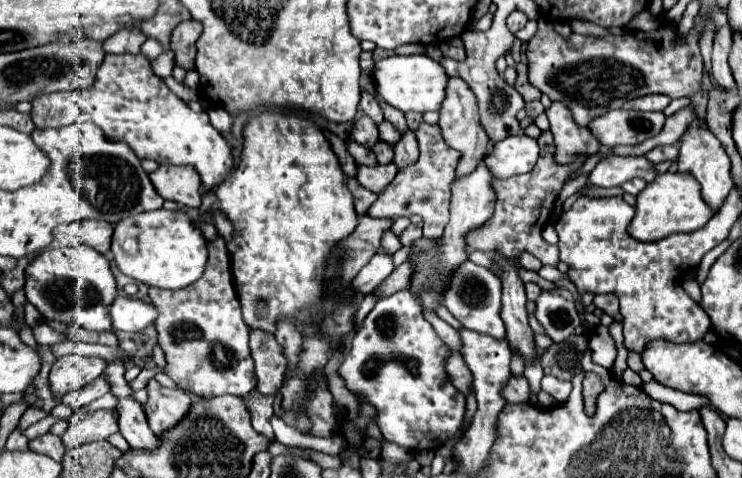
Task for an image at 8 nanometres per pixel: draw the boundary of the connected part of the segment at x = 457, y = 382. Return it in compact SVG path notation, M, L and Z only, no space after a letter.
M451 352L449 360L447 360L447 372L449 372L449 378L453 382L453 386L463 392L463 394L469 394L469 388L471 388L471 370L465 366L465 360L459 352Z

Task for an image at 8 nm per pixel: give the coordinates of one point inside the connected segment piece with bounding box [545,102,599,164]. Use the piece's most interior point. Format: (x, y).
(570, 138)

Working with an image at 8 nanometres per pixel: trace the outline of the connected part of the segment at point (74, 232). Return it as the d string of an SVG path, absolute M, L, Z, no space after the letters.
M79 220L71 224L61 224L53 230L55 246L91 246L103 256L109 256L113 228L105 220Z

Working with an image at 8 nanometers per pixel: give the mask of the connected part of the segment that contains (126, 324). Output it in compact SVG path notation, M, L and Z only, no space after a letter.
M117 296L111 304L111 320L115 330L143 332L147 326L155 324L157 308L151 302L147 304L137 298Z

